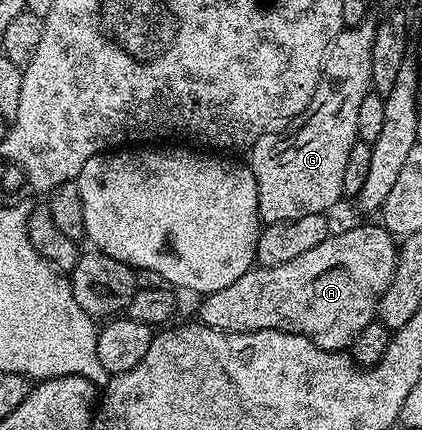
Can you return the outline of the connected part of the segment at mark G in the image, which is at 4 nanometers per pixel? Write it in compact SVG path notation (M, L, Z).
M367 19L364 23L360 23L356 27L352 27L351 29L343 28L342 33L340 35L336 35L336 39L332 43L332 47L328 51L328 55L324 59L324 67L322 68L322 74L320 75L320 83L316 87L316 95L312 95L312 103L308 103L308 107L306 110L300 114L297 119L290 122L288 128L281 135L278 133L269 133L268 135L264 135L260 139L256 139L256 143L253 147L248 150L248 164L250 166L250 170L252 171L252 175L256 179L256 187L258 188L258 220L261 222L263 226L275 225L276 223L280 223L281 221L295 221L296 219L304 219L308 215L316 215L317 213L326 215L329 214L329 209L333 207L334 204L337 203L338 200L343 200L344 194L342 192L342 184L344 183L344 166L348 164L348 155L352 152L352 147L354 146L355 141L358 140L358 132L356 131L356 114L358 114L358 110L360 108L360 103L364 99L364 95L368 95L372 92L372 86L370 80L372 79L372 43L374 42L374 27L375 22L373 20Z

